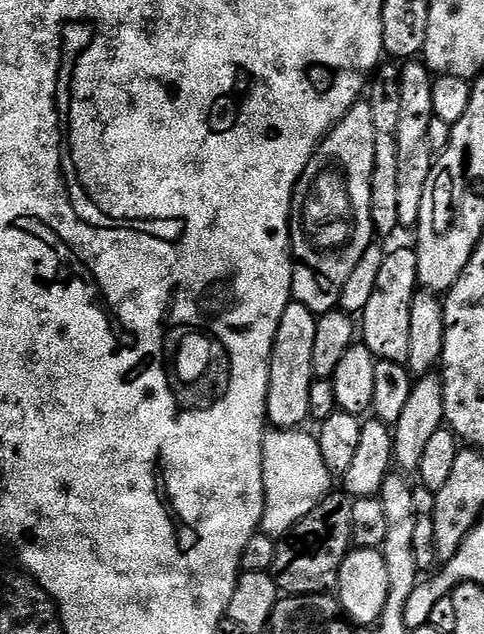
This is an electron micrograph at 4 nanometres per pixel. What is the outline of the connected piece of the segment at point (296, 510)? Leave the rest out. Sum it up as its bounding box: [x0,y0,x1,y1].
[261,428,332,539]

